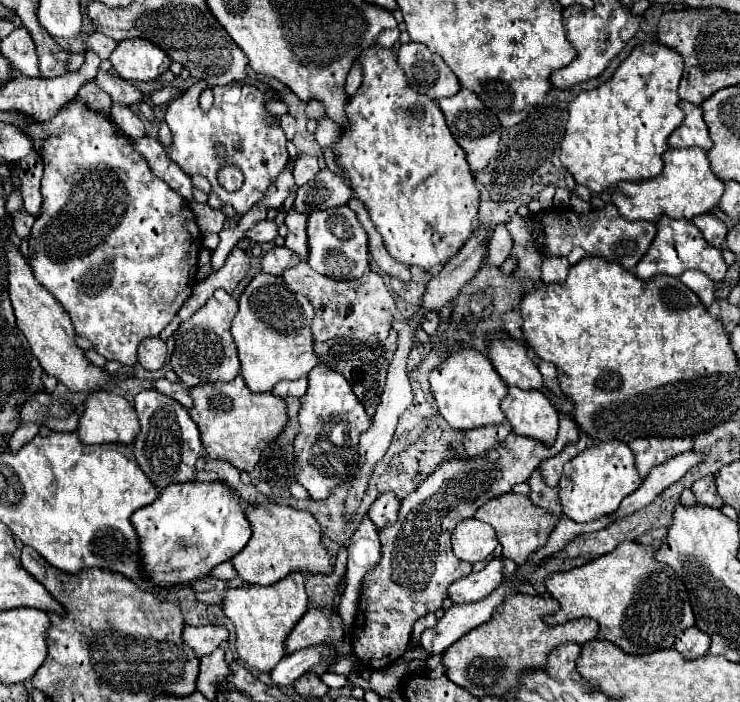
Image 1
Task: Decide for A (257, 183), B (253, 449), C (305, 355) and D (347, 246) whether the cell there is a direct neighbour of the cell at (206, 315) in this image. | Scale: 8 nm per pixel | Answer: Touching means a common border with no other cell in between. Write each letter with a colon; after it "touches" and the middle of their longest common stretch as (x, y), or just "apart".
A: apart
B: touches (214, 382)
C: touches (233, 338)
D: apart

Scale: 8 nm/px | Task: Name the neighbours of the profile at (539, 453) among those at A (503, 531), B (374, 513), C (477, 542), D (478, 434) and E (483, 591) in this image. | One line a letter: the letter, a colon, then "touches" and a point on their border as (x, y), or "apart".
A: touches (489, 500)
B: touches (395, 519)
C: touches (451, 545)
D: touches (491, 447)
E: touches (455, 581)

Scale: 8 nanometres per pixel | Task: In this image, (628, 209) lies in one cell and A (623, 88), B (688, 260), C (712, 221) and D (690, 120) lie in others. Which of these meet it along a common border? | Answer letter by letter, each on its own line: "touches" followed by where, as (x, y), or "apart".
A: touches (646, 178)
B: touches (673, 217)
C: touches (701, 214)
D: touches (689, 147)

